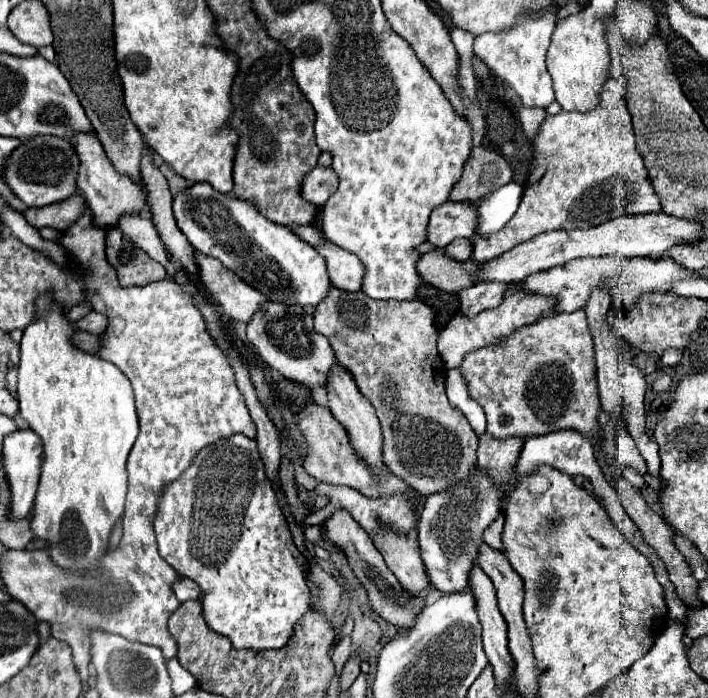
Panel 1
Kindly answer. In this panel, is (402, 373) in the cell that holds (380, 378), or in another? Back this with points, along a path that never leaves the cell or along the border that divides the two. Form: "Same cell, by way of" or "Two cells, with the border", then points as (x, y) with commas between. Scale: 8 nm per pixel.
Same cell, by way of (387, 368)

